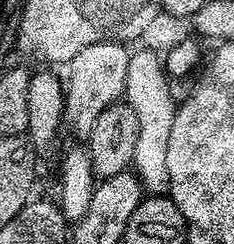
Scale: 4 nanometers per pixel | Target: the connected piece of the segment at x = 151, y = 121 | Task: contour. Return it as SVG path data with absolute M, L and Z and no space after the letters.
M134 49L129 55L129 68L125 72L125 101L133 108L133 116L137 116L137 148L133 148L133 172L148 195L163 196L171 188L167 130L173 132L177 98L175 94L167 98L167 90L172 87L172 83L163 86L164 80L169 78L164 61L155 56L154 49L141 49Z

